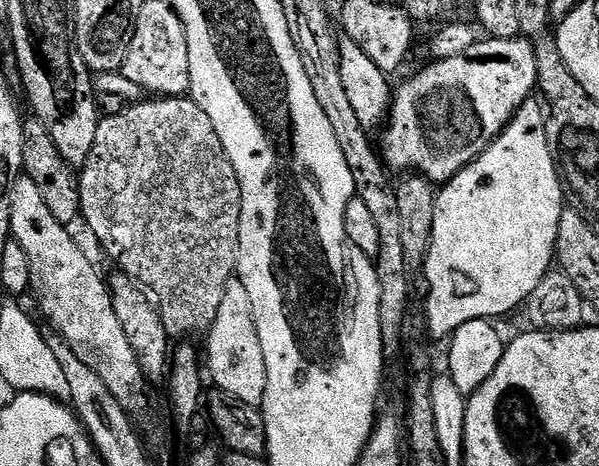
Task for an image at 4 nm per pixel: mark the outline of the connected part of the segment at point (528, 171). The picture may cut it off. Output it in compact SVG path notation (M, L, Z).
M530 97L522 107L513 116L513 119L507 124L497 139L488 147L482 155L471 165L467 165L458 175L449 180L437 191L437 200L435 201L435 221L433 222L433 232L431 233L431 245L425 258L423 274L425 274L425 283L429 286L429 296L425 299L425 319L429 322L429 331L435 338L441 339L452 336L453 332L465 325L469 321L484 319L497 321L500 315L509 315L517 306L528 304L531 293L535 293L535 288L539 286L539 281L549 274L555 263L555 248L557 246L557 234L559 233L560 217L563 210L561 203L561 191L563 195L563 179L559 174L559 163L555 158L554 148L550 147L547 137L545 121L547 118L547 107L540 98Z

